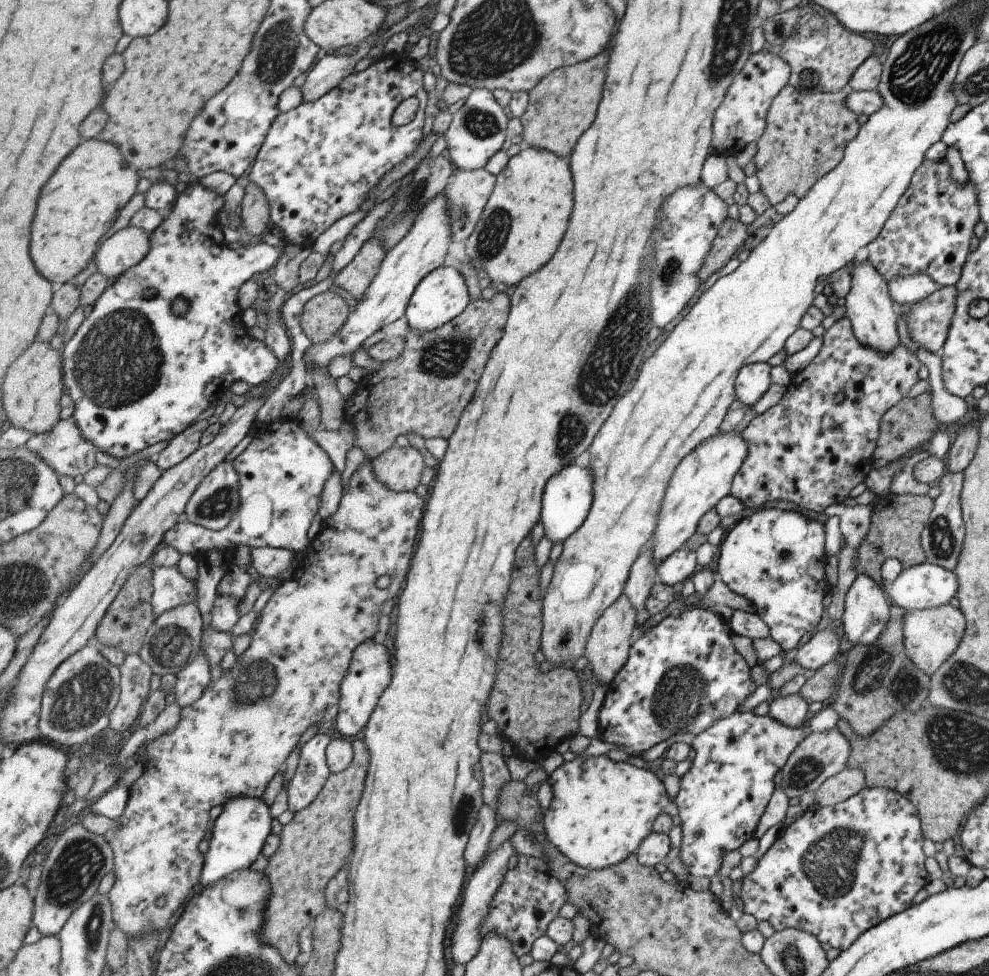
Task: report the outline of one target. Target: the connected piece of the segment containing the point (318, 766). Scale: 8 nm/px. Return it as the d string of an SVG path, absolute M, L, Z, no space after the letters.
M314 734L299 751L295 777L287 788L289 810L298 813L307 808L322 791L331 772L326 748L331 739L325 734Z

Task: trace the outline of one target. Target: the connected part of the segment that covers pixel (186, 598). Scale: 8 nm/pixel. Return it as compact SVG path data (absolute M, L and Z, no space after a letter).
M178 564L154 571L154 591L152 592L152 611L155 618L182 605L197 602L197 584L189 577L183 578Z

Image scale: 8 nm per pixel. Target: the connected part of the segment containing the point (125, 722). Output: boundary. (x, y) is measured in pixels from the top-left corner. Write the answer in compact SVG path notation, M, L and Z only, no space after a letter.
M129 653L120 666L121 692L119 702L110 716L110 728L119 733L131 730L151 690L153 669L138 653Z

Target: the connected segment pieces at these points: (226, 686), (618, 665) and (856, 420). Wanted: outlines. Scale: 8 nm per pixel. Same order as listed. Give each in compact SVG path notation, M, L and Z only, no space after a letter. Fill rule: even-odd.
M365 460L363 463L360 463L360 467L352 473L348 485L344 488L340 507L337 509L337 512L334 512L326 520L325 524L322 524L319 534L301 555L301 562L297 570L295 570L293 578L286 580L272 594L271 598L261 610L261 616L259 616L260 621L257 624L252 641L247 650L239 656L233 668L223 672L216 681L210 682L208 690L204 692L204 695L192 707L187 707L182 710L179 724L177 724L173 732L149 741L147 745L148 756L143 764L143 773L129 788L129 797L125 810L121 818L119 818L119 821L117 821L123 825L123 828L115 831L115 838L109 838L111 846L114 848L114 853L116 854L116 865L114 866L116 880L109 892L114 912L114 923L118 929L128 934L128 939L143 934L149 926L162 928L162 932L171 926L169 925L169 920L174 918L173 914L179 910L181 902L193 890L193 868L197 868L199 872L202 872L203 854L201 854L199 846L201 846L201 840L207 834L207 820L209 820L211 808L222 806L227 799L236 796L263 796L263 792L269 786L269 782L273 780L273 776L277 772L283 772L285 770L287 758L297 748L299 738L305 734L305 730L311 728L312 724L317 725L321 723L330 715L336 715L339 711L340 694L342 691L341 683L344 681L345 675L348 675L355 649L363 641L379 636L381 608L383 608L383 604L387 600L393 600L403 590L403 582L405 582L405 578L409 574L411 560L413 560L413 554L415 554L415 544L417 544L417 534L419 534L419 528L421 528L423 514L425 514L425 500L417 492L394 491L378 479L372 460ZM385 574L393 578L393 580L391 580L389 588L380 590L375 587L375 582L381 576L385 576ZM161 896L164 896L167 901L163 907L157 906L157 900Z
M627 593L621 595L596 622L585 656L589 660L593 675L599 685L605 683L609 686L617 673L627 664L637 628L638 610Z
M847 317L835 321L822 334L821 346L815 358L799 372L790 376L786 393L772 407L755 415L741 432L749 452L733 481L731 495L744 508L761 508L767 502L787 500L799 504L803 510L821 512L827 506L843 503L851 489L864 482L873 468L871 457L880 430L881 415L907 398L909 390L918 381L920 362L905 346L899 343L887 354L861 344L852 333ZM837 394L843 394L841 402L835 402Z

